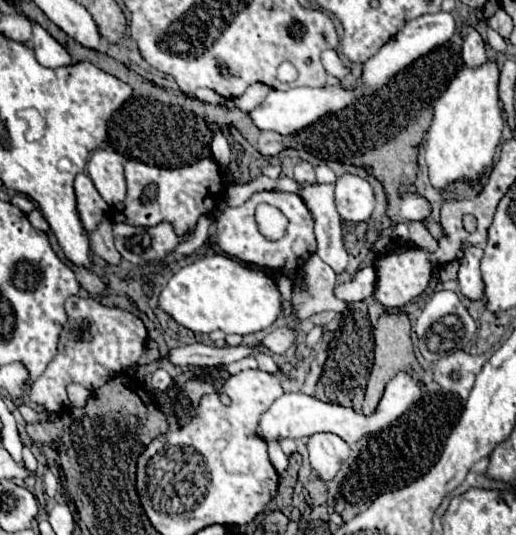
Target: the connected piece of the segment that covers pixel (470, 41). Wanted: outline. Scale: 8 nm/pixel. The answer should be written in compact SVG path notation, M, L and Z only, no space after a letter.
M462 26L460 32L462 32L462 38L464 38L462 58L464 58L466 66L468 68L482 66L488 60L488 54L486 54L486 46L484 46L482 36L474 28L470 28L470 26Z

